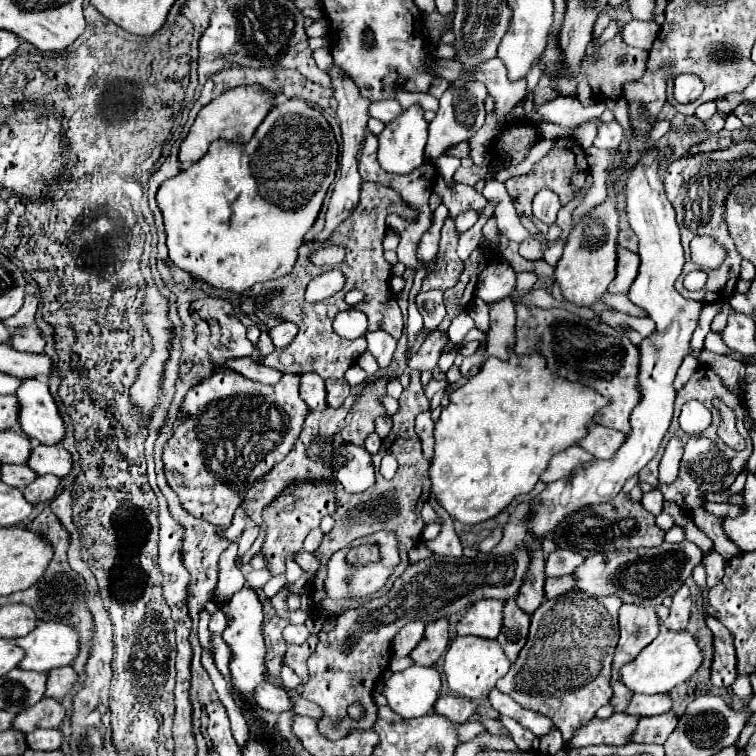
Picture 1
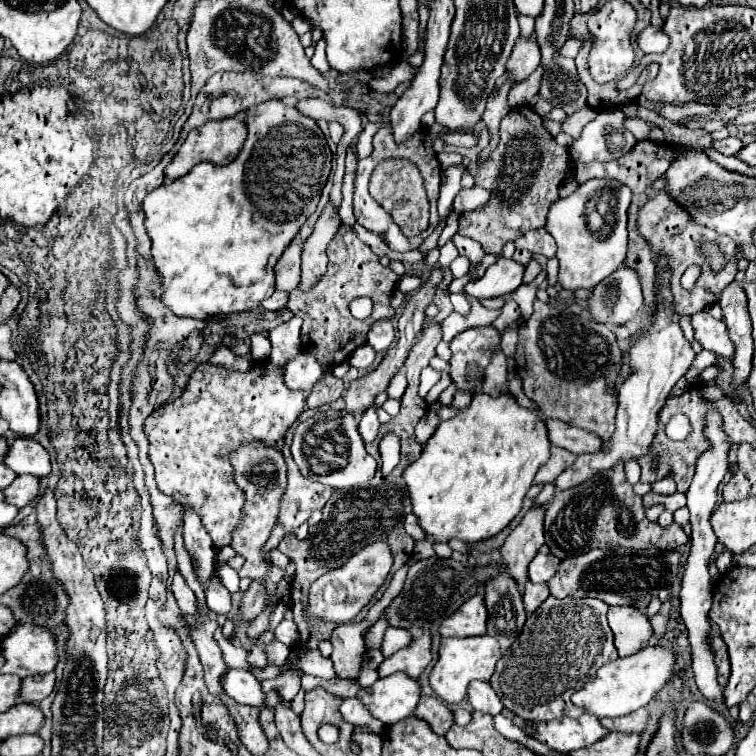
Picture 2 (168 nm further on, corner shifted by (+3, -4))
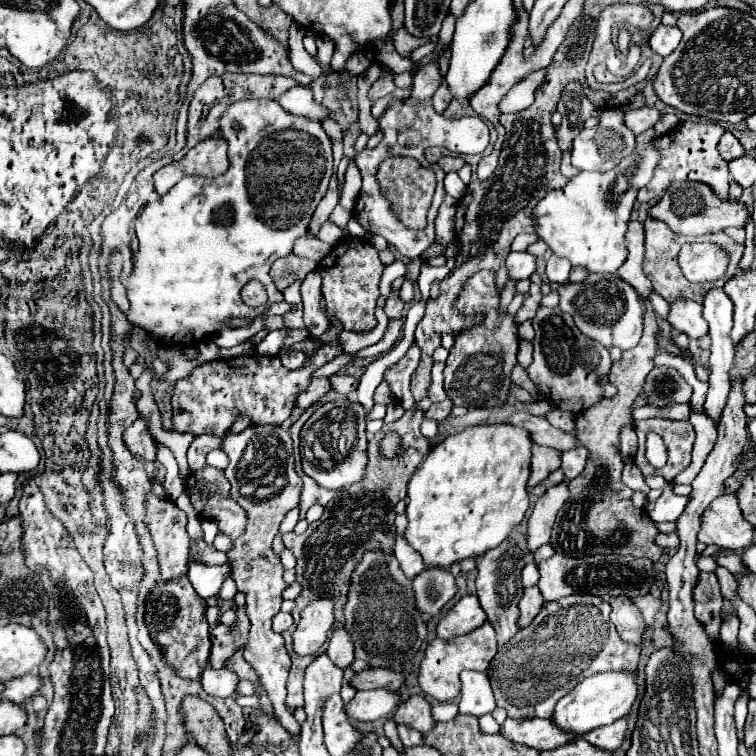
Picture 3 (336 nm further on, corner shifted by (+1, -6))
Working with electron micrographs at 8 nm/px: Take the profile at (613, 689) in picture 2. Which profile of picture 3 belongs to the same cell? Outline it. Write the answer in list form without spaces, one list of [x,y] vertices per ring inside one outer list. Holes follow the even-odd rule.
[[[606,671],[586,677],[582,683],[578,683],[568,695],[564,695],[558,701],[552,719],[556,721],[558,727],[574,735],[584,735],[596,727],[610,725],[630,713],[634,699],[638,695],[636,681],[638,681],[636,671]]]

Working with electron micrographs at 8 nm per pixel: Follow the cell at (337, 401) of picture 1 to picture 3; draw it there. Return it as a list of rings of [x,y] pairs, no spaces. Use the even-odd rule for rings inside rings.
[[[318,377],[318,379],[312,379],[308,389],[304,393],[298,395],[298,407],[312,407],[316,401],[320,401],[328,391],[332,391],[332,385],[328,383],[326,377]]]

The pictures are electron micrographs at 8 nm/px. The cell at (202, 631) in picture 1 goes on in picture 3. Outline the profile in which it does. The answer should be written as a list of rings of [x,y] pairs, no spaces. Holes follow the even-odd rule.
[[[154,493],[148,495],[148,529],[158,547],[160,581],[172,581],[188,571],[190,537],[186,533],[186,513],[172,501],[162,501]]]

